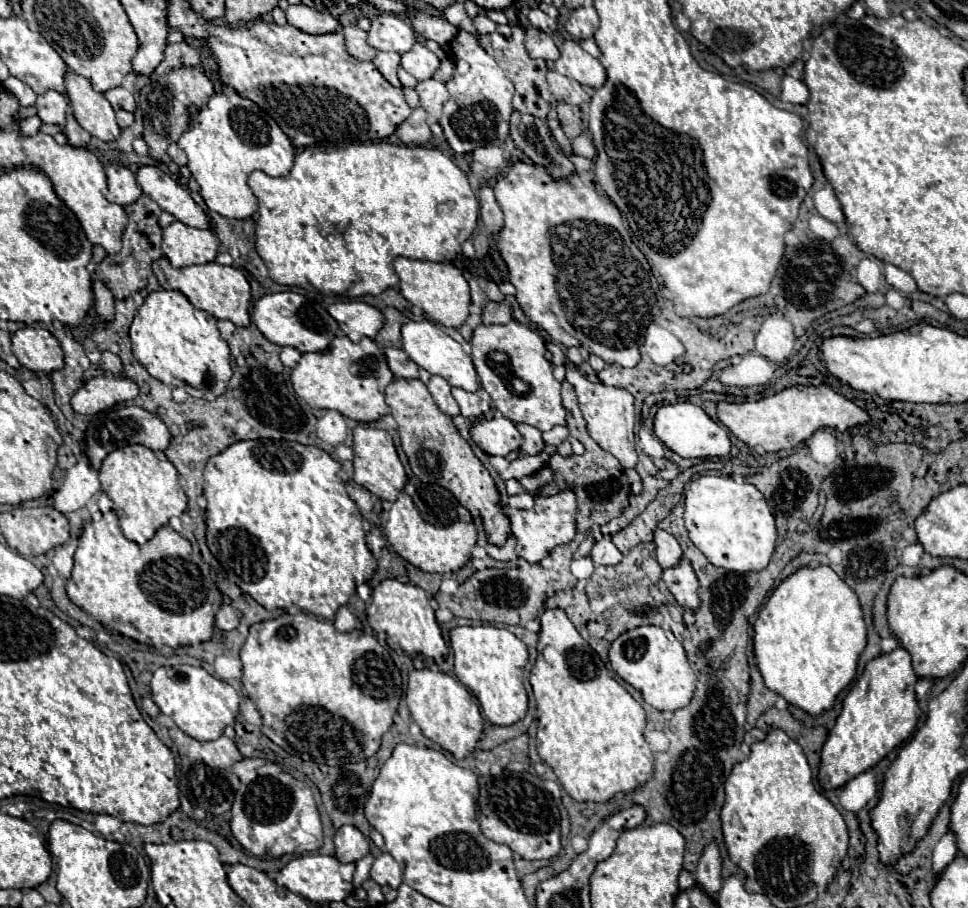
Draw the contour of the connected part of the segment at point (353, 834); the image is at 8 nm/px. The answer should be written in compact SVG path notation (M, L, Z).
M343 826L335 832L335 850L341 862L357 862L369 854L369 844L355 826Z

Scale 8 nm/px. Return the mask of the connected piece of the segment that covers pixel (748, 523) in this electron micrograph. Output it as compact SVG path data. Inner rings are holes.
M701 476L685 492L685 528L693 544L713 566L733 572L763 570L775 550L777 528L765 496L733 476Z

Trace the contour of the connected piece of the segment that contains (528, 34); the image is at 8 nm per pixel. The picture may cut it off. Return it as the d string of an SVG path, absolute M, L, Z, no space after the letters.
M525 28L525 48L531 58L541 58L541 60L557 60L559 50L555 42L541 30L537 28Z

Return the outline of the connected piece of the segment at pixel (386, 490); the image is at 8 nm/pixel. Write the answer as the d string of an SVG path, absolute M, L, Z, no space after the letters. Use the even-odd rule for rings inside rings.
M357 426L353 430L353 452L355 452L353 480L359 486L363 486L365 490L369 490L371 494L375 494L377 498L395 502L407 482L407 476L405 476L405 468L403 468L397 452L395 452L395 446L393 446L389 432L379 430L379 428L371 428L371 426Z

